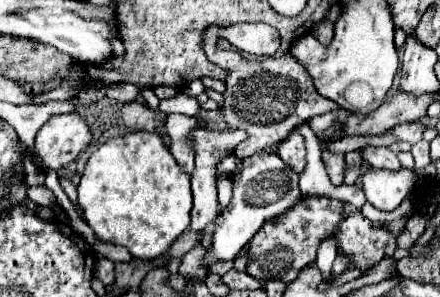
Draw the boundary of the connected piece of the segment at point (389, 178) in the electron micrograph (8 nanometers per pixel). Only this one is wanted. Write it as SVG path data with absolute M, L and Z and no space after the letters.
M369 169L361 177L361 181L367 201L381 211L393 211L413 191L409 169L401 169L399 173L387 173L385 169Z

